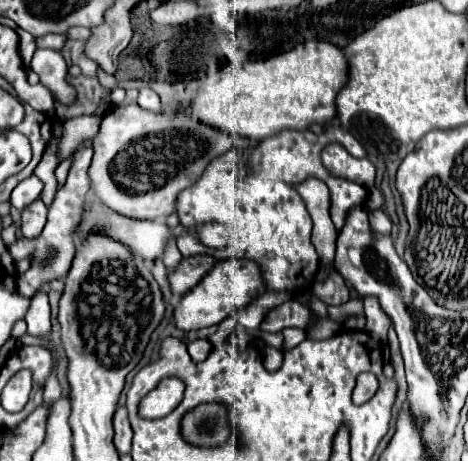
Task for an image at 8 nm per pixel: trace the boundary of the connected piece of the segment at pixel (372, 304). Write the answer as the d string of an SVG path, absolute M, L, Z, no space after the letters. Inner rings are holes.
M364 296L364 314L366 314L366 332L380 344L386 344L386 332L390 328L390 318L382 312L374 296Z

